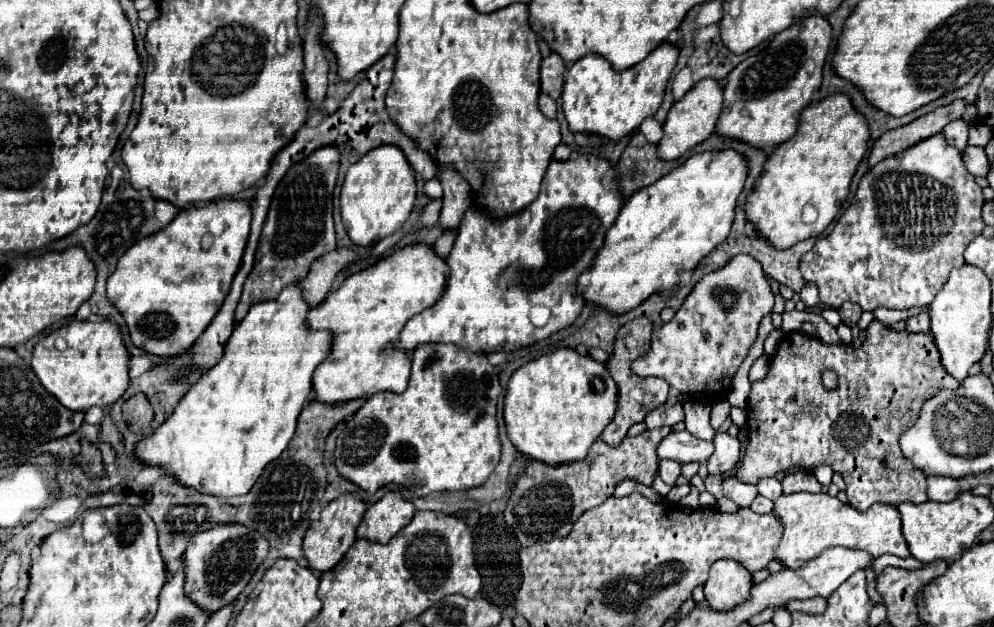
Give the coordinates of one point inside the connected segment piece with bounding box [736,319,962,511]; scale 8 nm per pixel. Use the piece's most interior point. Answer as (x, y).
(793, 419)

